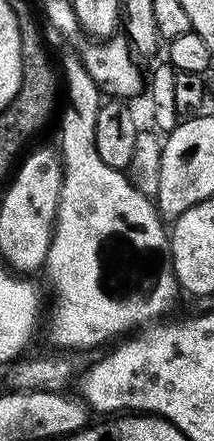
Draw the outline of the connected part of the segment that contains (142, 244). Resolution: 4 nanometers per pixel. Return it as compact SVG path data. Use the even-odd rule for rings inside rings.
M77 54L64 56L62 67L64 91L70 94L70 100L60 107L62 189L58 217L54 221L54 236L44 268L44 276L54 290L54 304L51 307L49 304L44 331L46 327L47 341L58 347L54 349L66 353L82 353L85 347L98 347L133 327L142 327L160 318L177 301L180 288L172 265L168 227L158 214L155 200L137 191L123 172L104 165L104 161L100 161L100 153L96 153L96 117L100 106L97 86L87 85L88 76Z

